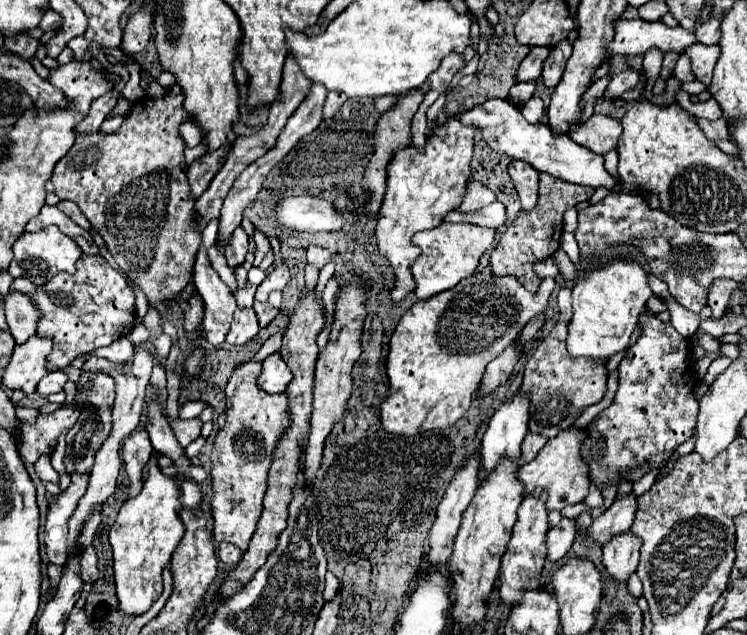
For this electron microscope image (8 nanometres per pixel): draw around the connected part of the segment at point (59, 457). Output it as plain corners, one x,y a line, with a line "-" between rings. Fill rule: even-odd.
63,432
57,441
57,446
55,448
54,453
51,455
51,464
53,468
59,473
59,474
65,474
67,471
65,470
65,466
63,464
63,458
65,457
65,448
67,446
66,443
66,434

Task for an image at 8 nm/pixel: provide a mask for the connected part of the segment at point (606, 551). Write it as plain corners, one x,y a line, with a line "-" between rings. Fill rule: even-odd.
619,532
609,542
603,544
603,564
615,580
627,582
629,574
637,570
641,540
631,532

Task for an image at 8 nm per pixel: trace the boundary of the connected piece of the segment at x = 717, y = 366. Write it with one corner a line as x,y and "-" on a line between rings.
720,357
712,361
703,380
708,385
711,385
714,382
715,378
719,374
721,374
721,372
724,372
726,368
728,368
730,363
731,363
731,360
728,357

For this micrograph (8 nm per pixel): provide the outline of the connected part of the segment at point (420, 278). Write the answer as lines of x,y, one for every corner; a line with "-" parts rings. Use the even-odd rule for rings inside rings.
439,224
433,230
423,230
415,234
413,242
421,248
419,258
411,266
411,274
415,280
415,296
417,300
427,300
437,292
445,292
459,284
463,278
473,276
479,264
479,258
491,248
495,238
493,228
481,228
475,224

